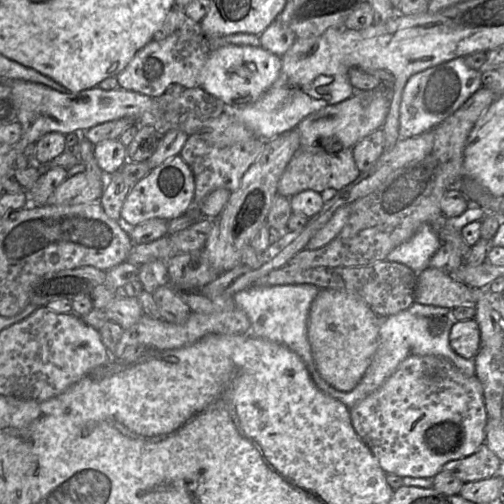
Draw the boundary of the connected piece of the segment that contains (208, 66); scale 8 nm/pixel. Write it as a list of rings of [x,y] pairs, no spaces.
[[[226,45],[210,52],[201,72],[201,88],[222,100],[228,109],[239,109],[256,102],[277,80],[282,60],[254,46]]]

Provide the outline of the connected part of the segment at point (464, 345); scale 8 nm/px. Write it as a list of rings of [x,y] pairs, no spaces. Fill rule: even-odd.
[[[476,320],[456,322],[449,333],[449,343],[452,350],[465,359],[475,357],[481,348],[480,330]]]

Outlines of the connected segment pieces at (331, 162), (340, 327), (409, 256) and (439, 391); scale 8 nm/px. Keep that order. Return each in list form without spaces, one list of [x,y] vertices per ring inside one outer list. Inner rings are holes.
[[[300,148],[284,169],[277,190],[278,194],[288,198],[305,190],[321,193],[327,188],[333,188],[339,191],[356,180],[360,173],[353,158],[352,148],[344,148],[335,153],[329,153],[324,149]]]
[[[320,289],[307,321],[307,337],[321,377],[334,389],[348,392],[360,382],[379,342],[380,317],[359,297],[334,289]]]
[[[423,224],[410,239],[390,251],[386,260],[402,263],[418,275],[429,267],[431,257],[440,246],[435,229]]]
[[[433,355],[409,356],[374,392],[350,408],[352,426],[386,474],[434,478],[443,466],[474,454],[485,442],[488,415],[483,387],[478,378],[467,376],[450,360]]]

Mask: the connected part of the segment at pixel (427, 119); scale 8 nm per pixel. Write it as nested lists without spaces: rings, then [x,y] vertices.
[[[464,57],[449,60],[412,75],[407,80],[401,96],[400,139],[411,138],[429,131],[453,114],[482,87],[481,77],[480,70],[468,67]]]

